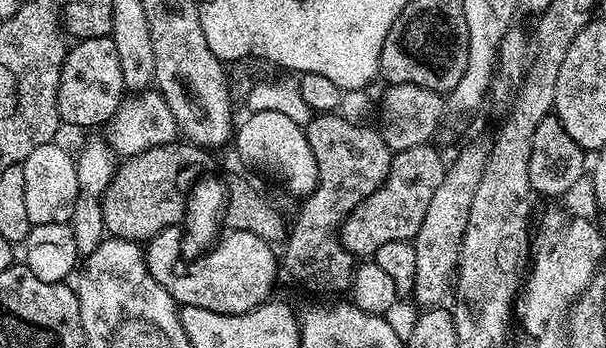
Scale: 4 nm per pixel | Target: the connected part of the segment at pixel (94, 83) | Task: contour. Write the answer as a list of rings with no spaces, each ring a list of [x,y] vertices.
[[[82,38],[69,49],[64,58],[64,67],[60,70],[58,84],[58,112],[61,123],[72,126],[100,126],[111,122],[118,112],[120,103],[124,101],[126,91],[122,80],[122,64],[118,64],[118,48],[114,48],[114,40],[107,38]]]

